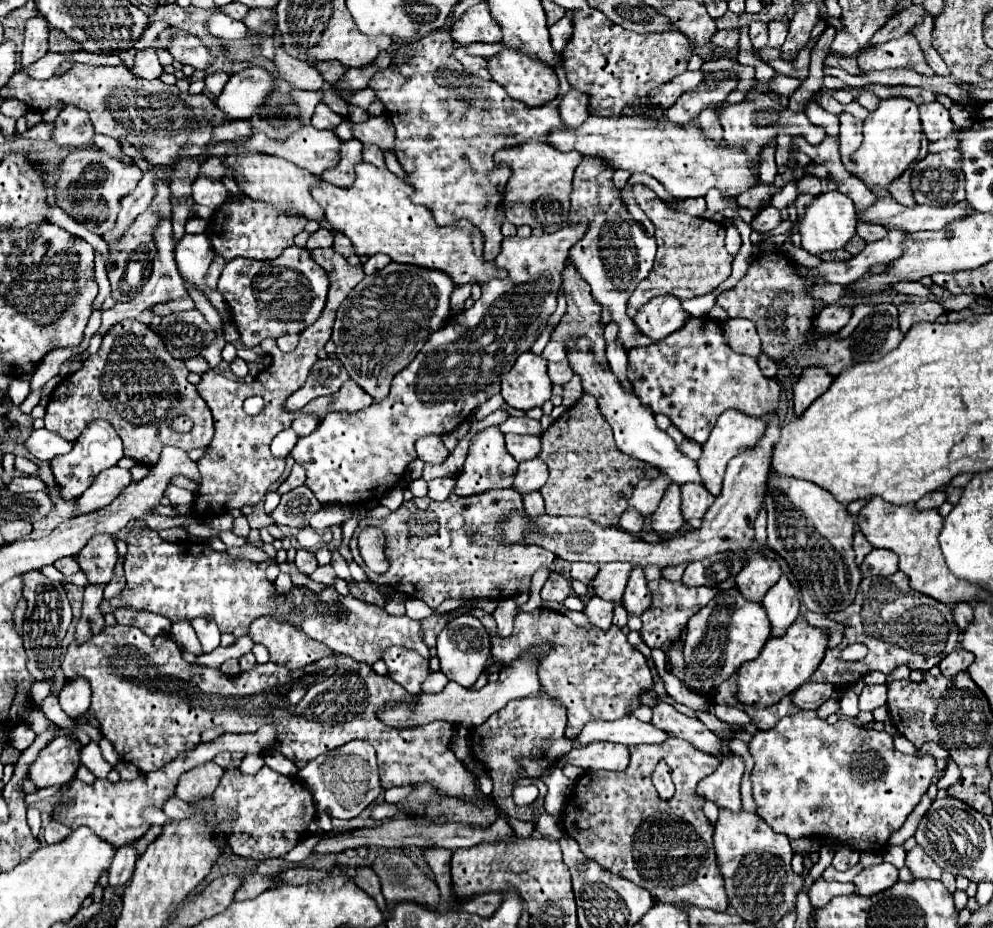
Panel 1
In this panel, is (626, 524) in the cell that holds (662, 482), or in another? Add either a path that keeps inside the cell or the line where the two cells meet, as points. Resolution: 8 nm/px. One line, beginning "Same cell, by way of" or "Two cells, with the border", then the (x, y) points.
Two cells, with the border (627, 508), (637, 511), (640, 514), (640, 517), (642, 517), (642, 519), (646, 521)

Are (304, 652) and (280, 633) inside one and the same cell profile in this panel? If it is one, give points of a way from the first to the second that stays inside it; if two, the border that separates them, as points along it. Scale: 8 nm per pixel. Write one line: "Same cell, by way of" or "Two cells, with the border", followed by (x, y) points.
Same cell, by way of (295, 651)

